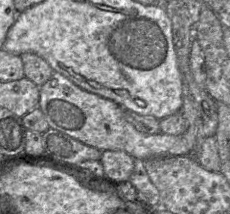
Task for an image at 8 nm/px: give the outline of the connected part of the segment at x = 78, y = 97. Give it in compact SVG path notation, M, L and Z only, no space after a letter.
M55 71L51 78L40 87L38 108L44 114L50 128L59 130L101 151L124 151L134 159L141 160L190 154L190 149L181 136L164 133L149 135L139 132L126 120L124 109L117 103L81 89Z

